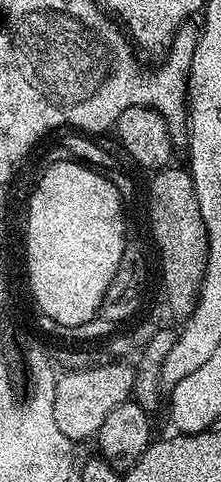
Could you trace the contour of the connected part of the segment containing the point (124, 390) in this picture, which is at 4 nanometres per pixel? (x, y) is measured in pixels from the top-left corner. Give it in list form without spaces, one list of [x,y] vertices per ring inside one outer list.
[[[127,364],[66,378],[58,388],[57,411],[54,413],[60,432],[64,432],[64,436],[68,436],[75,444],[81,444],[85,438],[93,439],[104,420],[108,420],[108,412],[112,412],[112,408],[131,397],[134,390],[134,371],[135,367]]]

